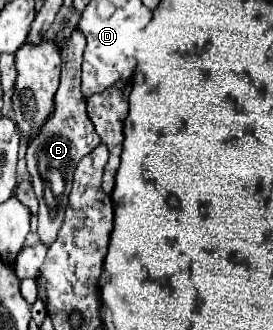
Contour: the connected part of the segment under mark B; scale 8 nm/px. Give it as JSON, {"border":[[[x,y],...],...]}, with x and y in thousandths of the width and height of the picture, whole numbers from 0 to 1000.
{"border":[[[267,94],[253,136],[223,148],[231,167],[231,215],[223,215],[223,258],[201,288],[201,336],[165,367],[165,385],[99,445],[99,512],[114,524],[114,555],[128,573],[128,597],[143,609],[143,730],[172,748],[201,730],[209,700],[231,676],[231,652],[245,633],[245,597],[267,555],[267,506],[333,464],[363,433],[363,409],[341,391],[341,373],[319,355],[311,294],[297,288],[297,185],[304,185],[304,142],[311,112],[289,94]]]}

